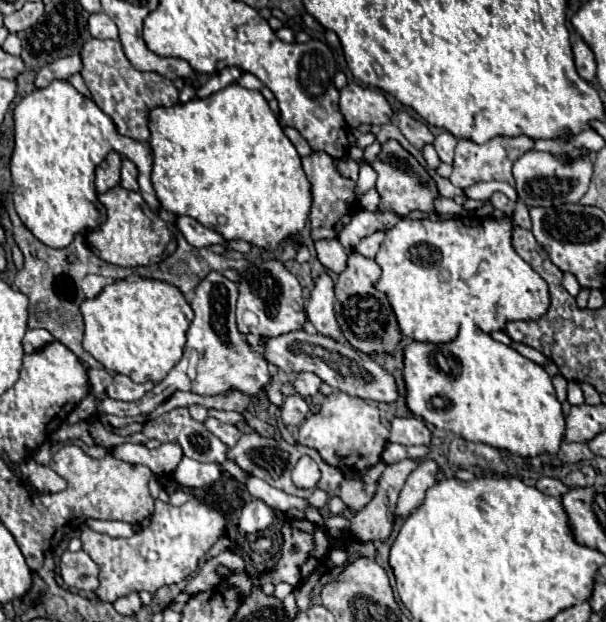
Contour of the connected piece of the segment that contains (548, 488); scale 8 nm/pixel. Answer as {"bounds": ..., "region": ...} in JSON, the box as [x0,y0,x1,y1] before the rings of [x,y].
{"bounds":[536,478,568,498],"region":[[[540,478],[536,482],[536,488],[548,496],[554,496],[554,498],[560,498],[568,490],[568,486],[564,486],[560,480],[554,480],[554,478]]]}

